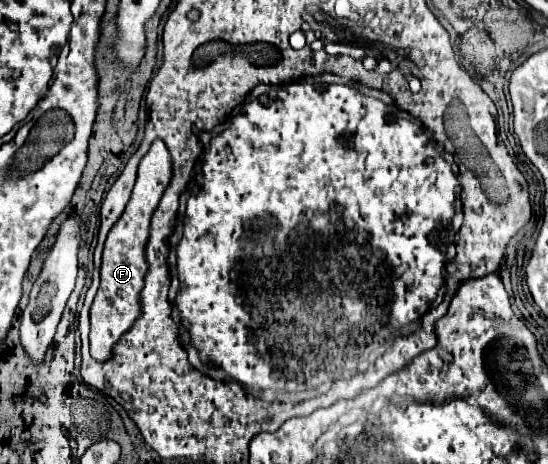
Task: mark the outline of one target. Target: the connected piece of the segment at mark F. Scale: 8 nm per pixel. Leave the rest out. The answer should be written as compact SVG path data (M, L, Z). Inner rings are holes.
M155 140L149 148L149 152L139 162L137 170L137 182L131 194L131 200L121 214L121 218L115 222L115 226L109 230L109 236L105 240L103 250L103 264L101 264L101 286L97 290L97 296L91 304L91 356L97 362L107 362L107 358L113 358L113 346L119 342L119 338L135 324L135 320L141 314L139 296L143 290L143 276L147 274L147 260L145 260L145 246L149 240L149 224L151 216L171 182L171 154L163 140Z

